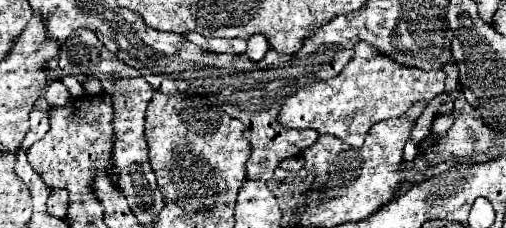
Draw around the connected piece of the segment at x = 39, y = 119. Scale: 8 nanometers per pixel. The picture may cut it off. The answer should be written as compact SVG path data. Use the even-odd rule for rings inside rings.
M32 110L30 112L30 130L22 142L22 150L28 150L34 142L38 142L48 132L48 110Z

